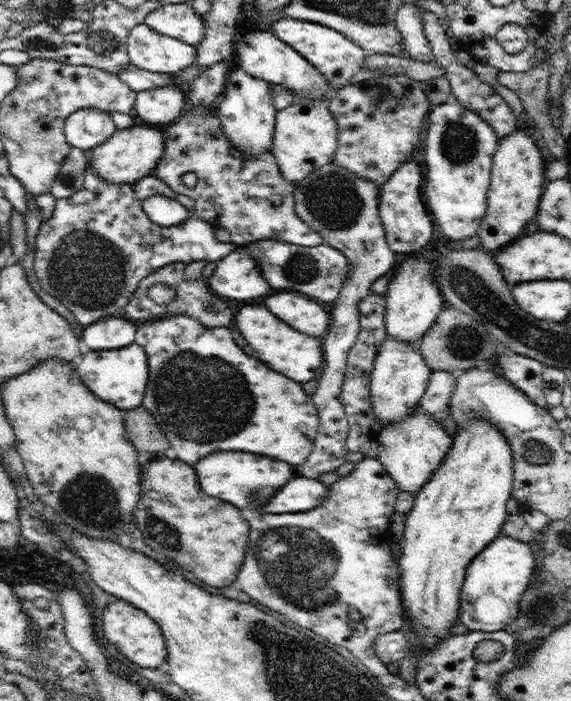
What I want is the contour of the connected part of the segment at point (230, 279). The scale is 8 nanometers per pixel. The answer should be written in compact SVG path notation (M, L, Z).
M238 248L220 259L214 267L214 273L207 279L208 288L220 298L232 300L252 300L258 296L266 296L270 292L270 284L264 280L262 270L246 248Z

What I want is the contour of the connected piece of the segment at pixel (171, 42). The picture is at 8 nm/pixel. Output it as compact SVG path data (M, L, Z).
M145 22L135 26L127 38L127 52L134 66L155 73L174 74L187 66L194 65L197 50L191 44L152 30Z

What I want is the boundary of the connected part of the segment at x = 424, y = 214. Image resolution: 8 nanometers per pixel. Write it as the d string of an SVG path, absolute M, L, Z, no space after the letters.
M420 160L408 161L400 165L392 177L379 188L378 212L384 226L385 240L396 253L413 253L431 245L432 223L430 212L423 197L423 164Z

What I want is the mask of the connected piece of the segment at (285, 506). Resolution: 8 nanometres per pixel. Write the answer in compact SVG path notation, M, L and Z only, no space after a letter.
M296 473L278 489L276 498L264 506L264 512L306 512L324 503L327 493L328 488L319 479Z

